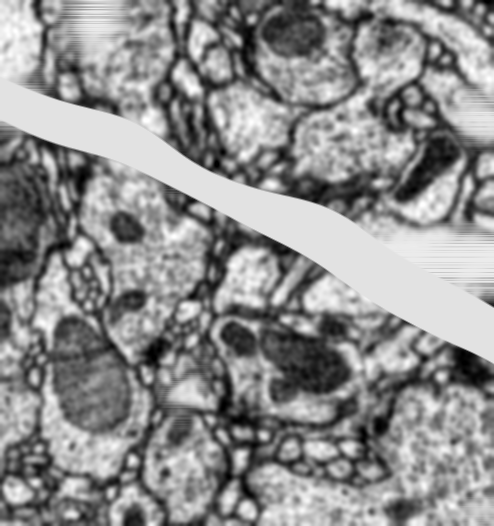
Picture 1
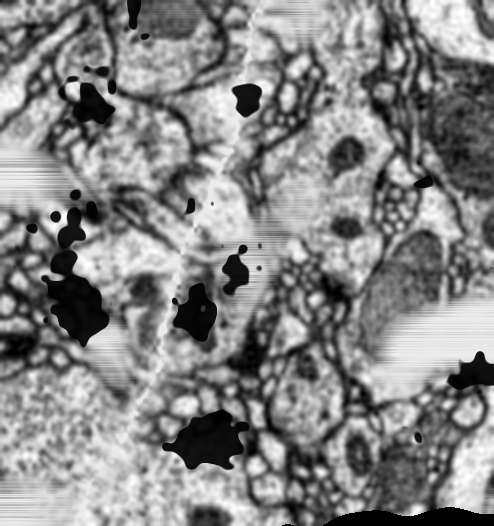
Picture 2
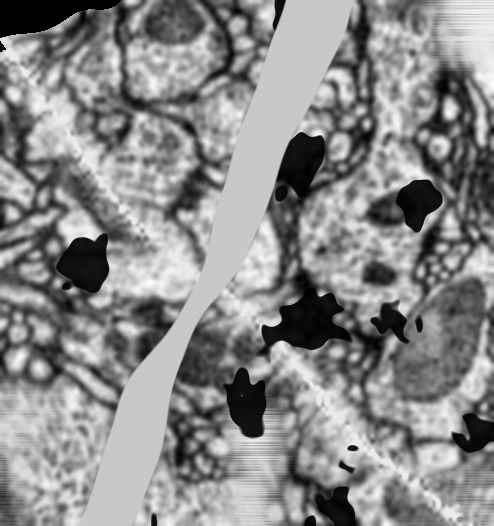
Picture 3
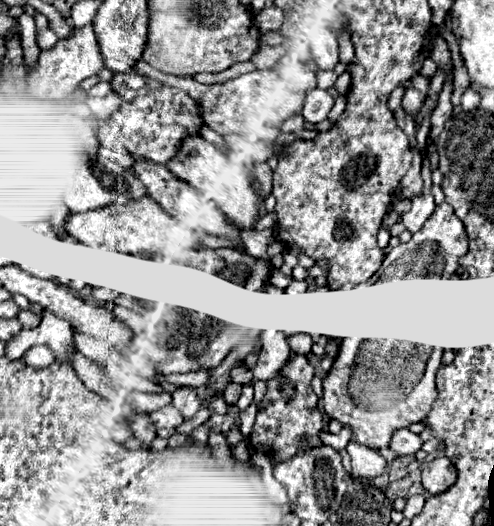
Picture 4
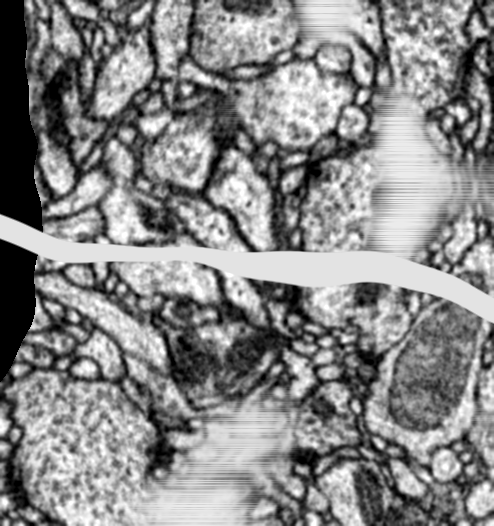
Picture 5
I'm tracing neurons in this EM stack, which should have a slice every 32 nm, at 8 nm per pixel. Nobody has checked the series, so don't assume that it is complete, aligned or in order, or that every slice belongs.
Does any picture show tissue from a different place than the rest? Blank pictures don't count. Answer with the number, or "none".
none

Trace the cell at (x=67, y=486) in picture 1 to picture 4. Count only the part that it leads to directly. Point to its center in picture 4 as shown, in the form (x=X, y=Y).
(x=367, y=464)

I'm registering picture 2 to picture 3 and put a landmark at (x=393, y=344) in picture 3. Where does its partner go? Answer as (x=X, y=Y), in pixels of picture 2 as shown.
(x=359, y=301)

